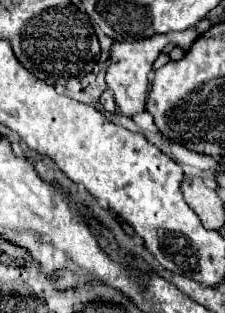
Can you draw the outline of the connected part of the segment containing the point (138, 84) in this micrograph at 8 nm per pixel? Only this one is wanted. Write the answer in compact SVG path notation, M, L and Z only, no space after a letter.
M192 28L192 30L159 34L152 36L150 40L114 42L110 48L110 64L106 70L106 84L108 84L108 88L112 88L118 110L126 116L142 112L146 108L146 96L148 96L148 74L152 72L152 64L158 58L158 54L162 52L162 48L168 46L170 42L175 42L175 45L187 51L192 48L192 44L198 36L200 36L200 32L196 28Z

